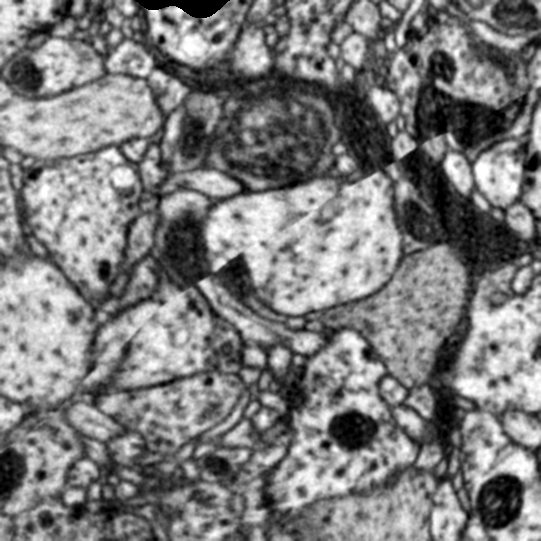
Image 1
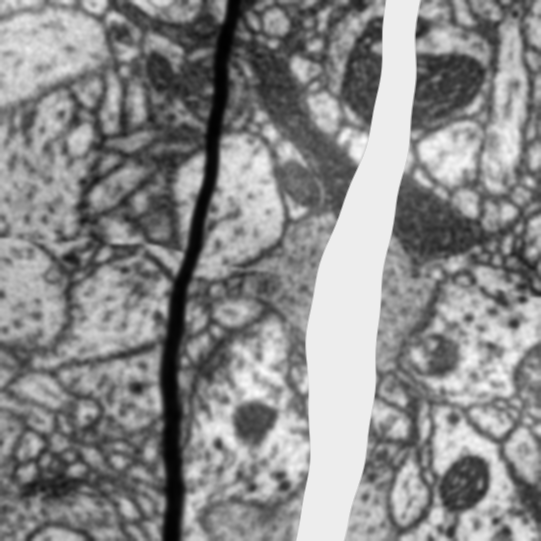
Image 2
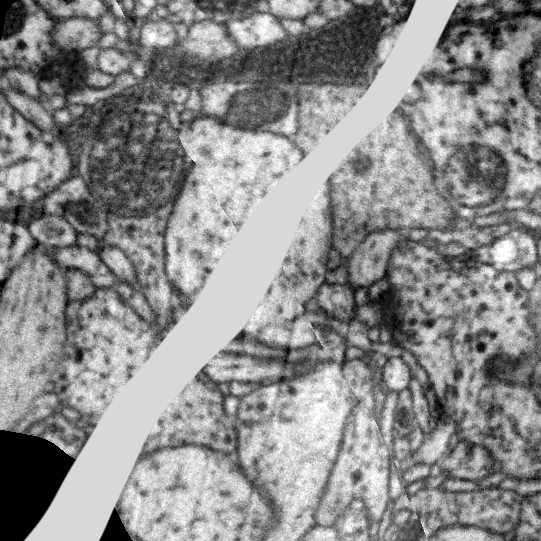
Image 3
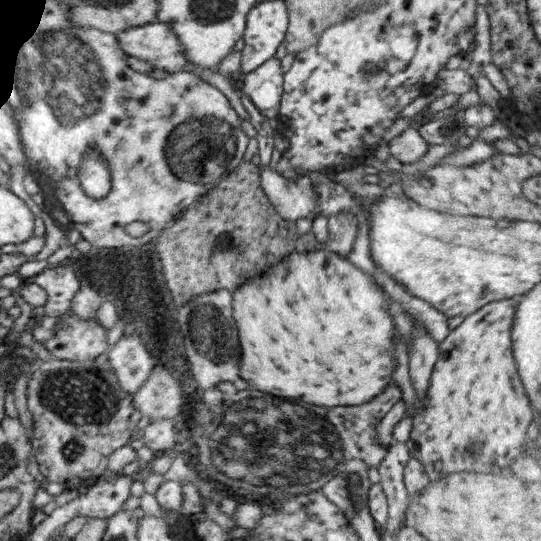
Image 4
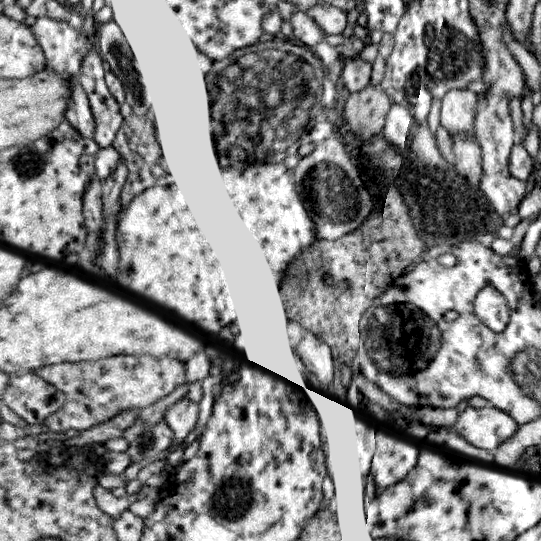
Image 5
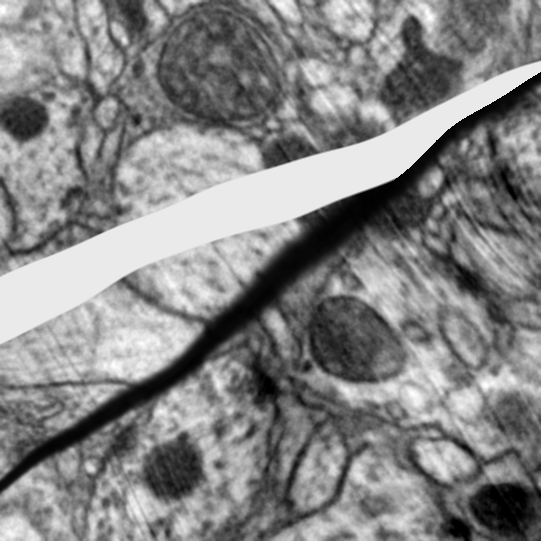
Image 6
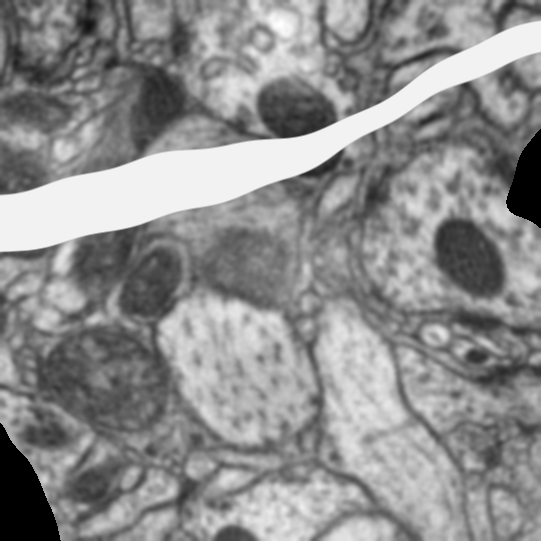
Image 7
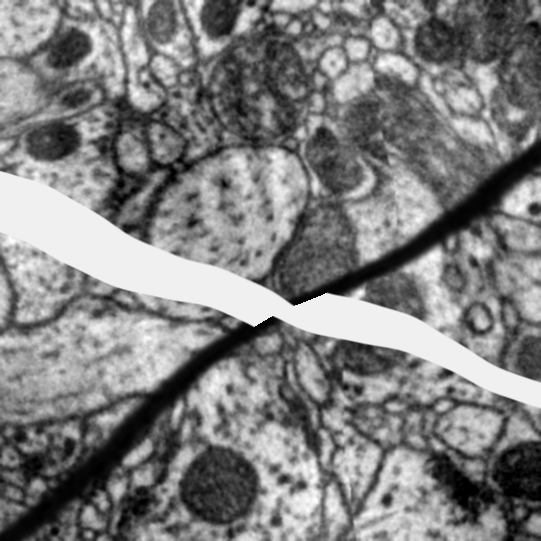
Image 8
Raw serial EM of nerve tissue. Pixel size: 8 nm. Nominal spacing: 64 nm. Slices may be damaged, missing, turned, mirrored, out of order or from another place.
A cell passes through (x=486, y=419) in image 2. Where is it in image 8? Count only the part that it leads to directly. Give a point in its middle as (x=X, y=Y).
(x=475, y=429)

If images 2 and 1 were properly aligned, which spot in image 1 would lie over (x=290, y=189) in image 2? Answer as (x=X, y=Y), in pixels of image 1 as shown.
(x=402, y=223)

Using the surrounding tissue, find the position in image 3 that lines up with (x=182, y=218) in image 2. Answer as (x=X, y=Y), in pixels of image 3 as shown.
(x=259, y=320)

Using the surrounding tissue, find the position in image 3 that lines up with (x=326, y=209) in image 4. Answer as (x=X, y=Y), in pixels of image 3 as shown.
(x=354, y=284)

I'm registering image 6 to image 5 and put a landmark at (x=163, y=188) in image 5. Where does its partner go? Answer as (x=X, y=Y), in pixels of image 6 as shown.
(x=162, y=132)

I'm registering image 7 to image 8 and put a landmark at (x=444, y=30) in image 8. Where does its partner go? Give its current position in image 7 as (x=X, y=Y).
(x=4, y=185)

